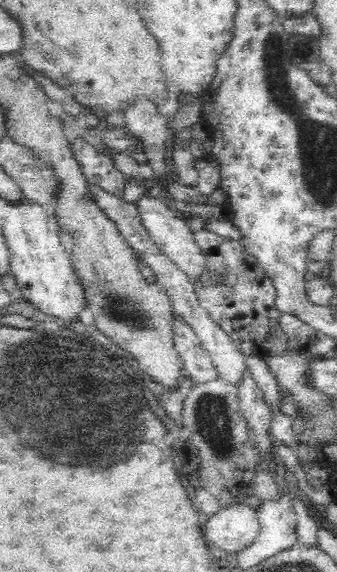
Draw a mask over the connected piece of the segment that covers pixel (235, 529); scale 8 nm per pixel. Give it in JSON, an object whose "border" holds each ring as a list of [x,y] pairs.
{"border":[[[253,501],[220,507],[205,523],[205,537],[228,553],[242,550],[253,543],[260,531]]]}

